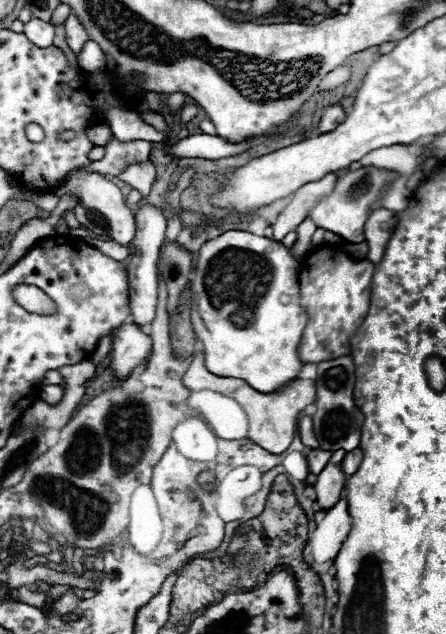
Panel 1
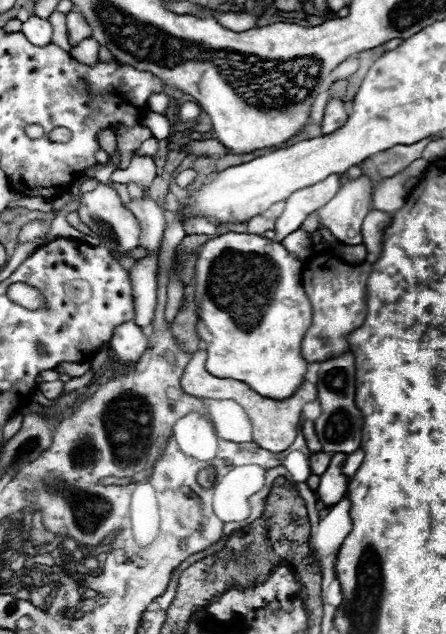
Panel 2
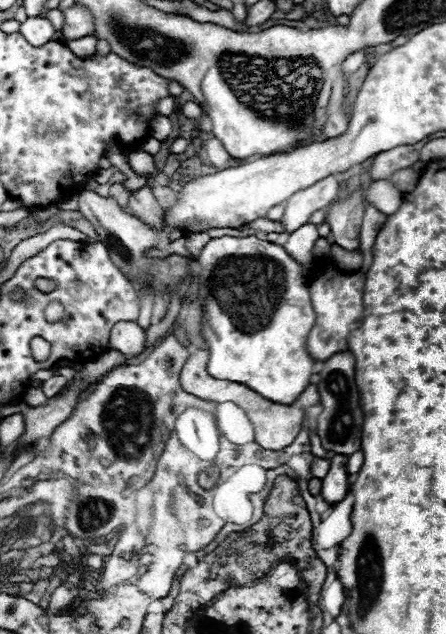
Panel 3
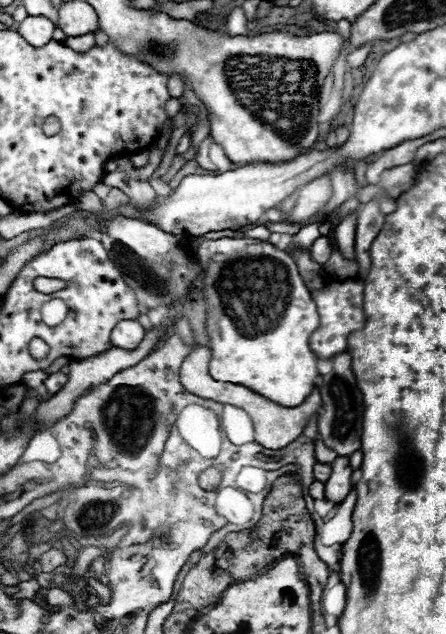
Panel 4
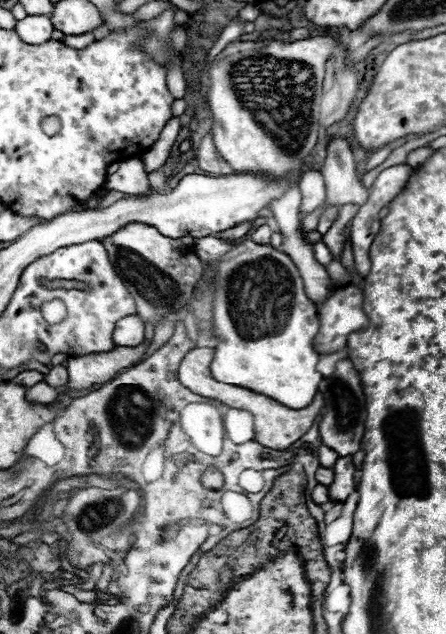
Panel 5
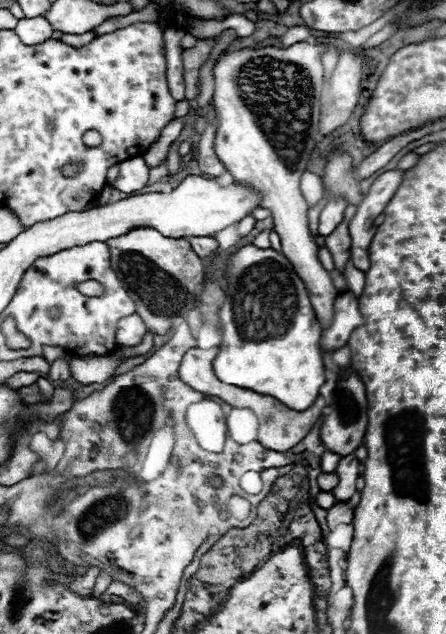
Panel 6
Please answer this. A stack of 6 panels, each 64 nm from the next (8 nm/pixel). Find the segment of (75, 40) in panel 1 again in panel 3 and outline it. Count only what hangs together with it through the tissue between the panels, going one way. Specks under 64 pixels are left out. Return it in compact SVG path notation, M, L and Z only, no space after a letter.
M74 4L72 8L64 10L64 38L66 40L84 38L90 34L94 34L94 22L88 8Z

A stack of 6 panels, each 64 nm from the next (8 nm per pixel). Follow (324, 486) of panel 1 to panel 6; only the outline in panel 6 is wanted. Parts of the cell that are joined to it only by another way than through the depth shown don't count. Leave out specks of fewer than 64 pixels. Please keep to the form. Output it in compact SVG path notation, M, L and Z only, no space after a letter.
M354 454L340 458L338 466L336 466L336 476L338 476L338 484L332 490L336 500L346 502L354 492L356 492L356 480L360 474L360 462L356 460Z

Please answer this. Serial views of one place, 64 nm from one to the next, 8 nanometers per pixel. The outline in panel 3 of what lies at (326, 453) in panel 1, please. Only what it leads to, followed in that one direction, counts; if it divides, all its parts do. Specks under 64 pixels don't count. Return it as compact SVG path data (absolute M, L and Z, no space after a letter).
M314 458L312 460L312 476L316 476L316 478L324 478L326 474L328 474L328 470L330 470L330 460L328 458Z

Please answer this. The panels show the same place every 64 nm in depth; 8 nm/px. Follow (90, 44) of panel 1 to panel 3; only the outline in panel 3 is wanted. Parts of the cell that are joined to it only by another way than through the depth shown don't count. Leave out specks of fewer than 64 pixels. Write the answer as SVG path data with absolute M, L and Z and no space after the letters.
M84 36L80 40L68 40L66 46L76 54L78 58L88 58L96 52L96 38L94 36Z

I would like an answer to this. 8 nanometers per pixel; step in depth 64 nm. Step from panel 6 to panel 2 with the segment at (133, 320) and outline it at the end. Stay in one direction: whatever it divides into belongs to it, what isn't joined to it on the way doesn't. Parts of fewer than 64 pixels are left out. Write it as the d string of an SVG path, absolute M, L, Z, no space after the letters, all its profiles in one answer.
M130 320L114 328L110 348L120 364L132 364L138 362L142 354L148 350L148 338L144 336L142 328Z

